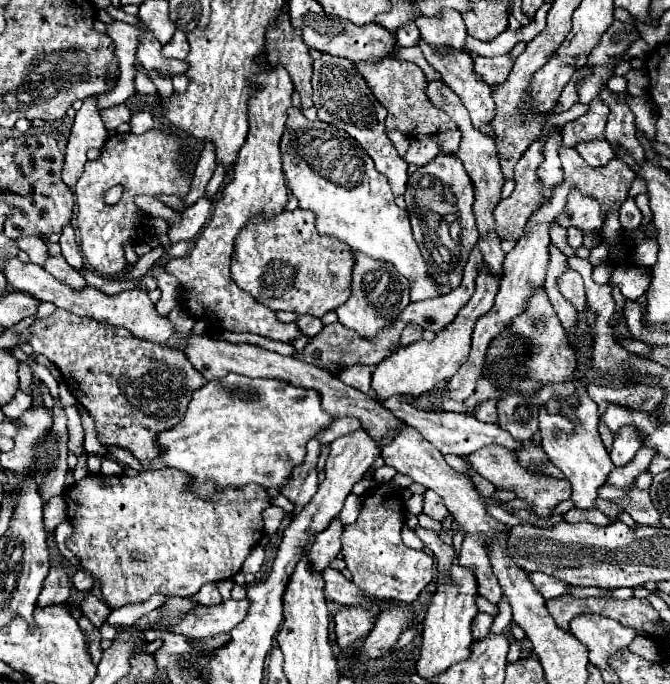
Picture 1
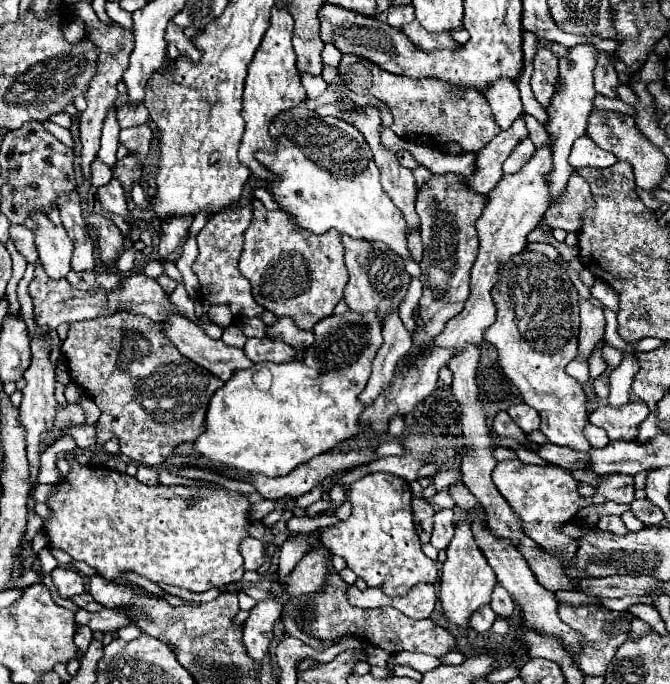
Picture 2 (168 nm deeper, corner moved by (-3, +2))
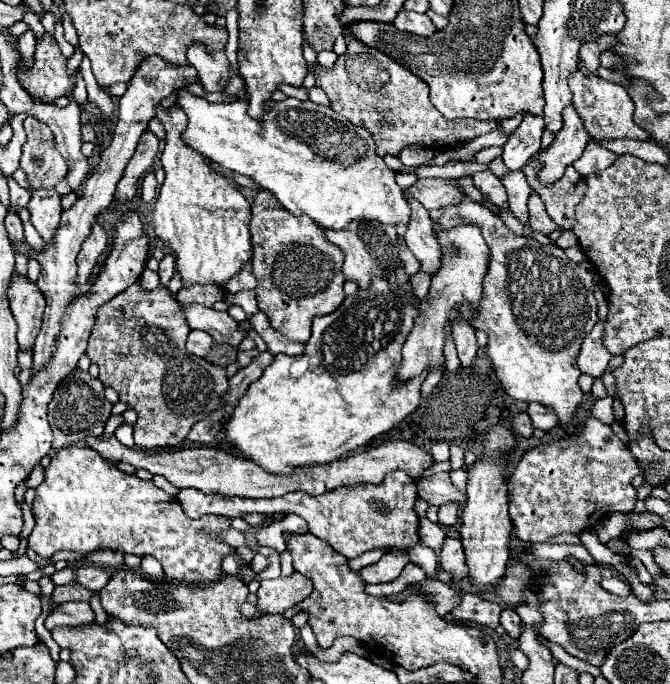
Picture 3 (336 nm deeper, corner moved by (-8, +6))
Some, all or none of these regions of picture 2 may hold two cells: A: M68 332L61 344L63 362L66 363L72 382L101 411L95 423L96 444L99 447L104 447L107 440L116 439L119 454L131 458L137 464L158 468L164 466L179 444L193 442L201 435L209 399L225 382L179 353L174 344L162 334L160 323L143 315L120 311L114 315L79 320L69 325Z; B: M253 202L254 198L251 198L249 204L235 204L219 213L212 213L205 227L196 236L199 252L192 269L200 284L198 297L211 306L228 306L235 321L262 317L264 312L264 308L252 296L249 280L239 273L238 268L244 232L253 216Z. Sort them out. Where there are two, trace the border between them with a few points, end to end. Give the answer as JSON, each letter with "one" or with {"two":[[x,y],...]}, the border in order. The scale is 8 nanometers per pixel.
{"A":"one","B":"one"}

